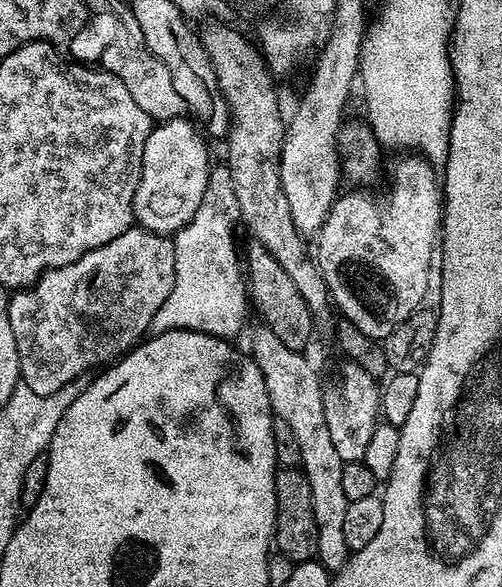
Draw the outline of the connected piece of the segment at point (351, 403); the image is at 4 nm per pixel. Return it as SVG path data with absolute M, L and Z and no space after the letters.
M349 359L343 361L340 368L340 385L336 392L324 393L324 409L326 410L326 426L330 426L330 439L338 450L338 458L345 462L363 460L366 445L374 434L381 419L381 385L378 380L366 372L360 365Z

